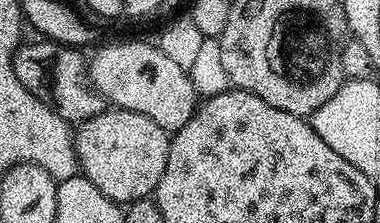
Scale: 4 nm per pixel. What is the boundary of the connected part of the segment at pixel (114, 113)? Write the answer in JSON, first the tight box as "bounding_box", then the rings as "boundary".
{"bounding_box":[74,108,170,206],"boundary":[[[123,108],[103,110],[92,118],[77,125],[74,137],[74,154],[78,157],[81,175],[86,176],[100,194],[115,200],[120,206],[129,206],[135,200],[147,199],[157,189],[160,178],[164,174],[164,166],[168,162],[170,136],[152,118],[144,114],[129,112]]]}

